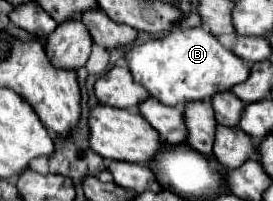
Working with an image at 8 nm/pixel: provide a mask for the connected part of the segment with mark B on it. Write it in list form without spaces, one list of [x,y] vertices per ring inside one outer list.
[[[173,27],[163,37],[155,37],[141,45],[129,47],[125,61],[133,79],[143,85],[147,93],[171,107],[183,107],[187,101],[211,99],[211,95],[229,91],[233,85],[243,83],[249,75],[247,63],[225,49],[205,27]]]

